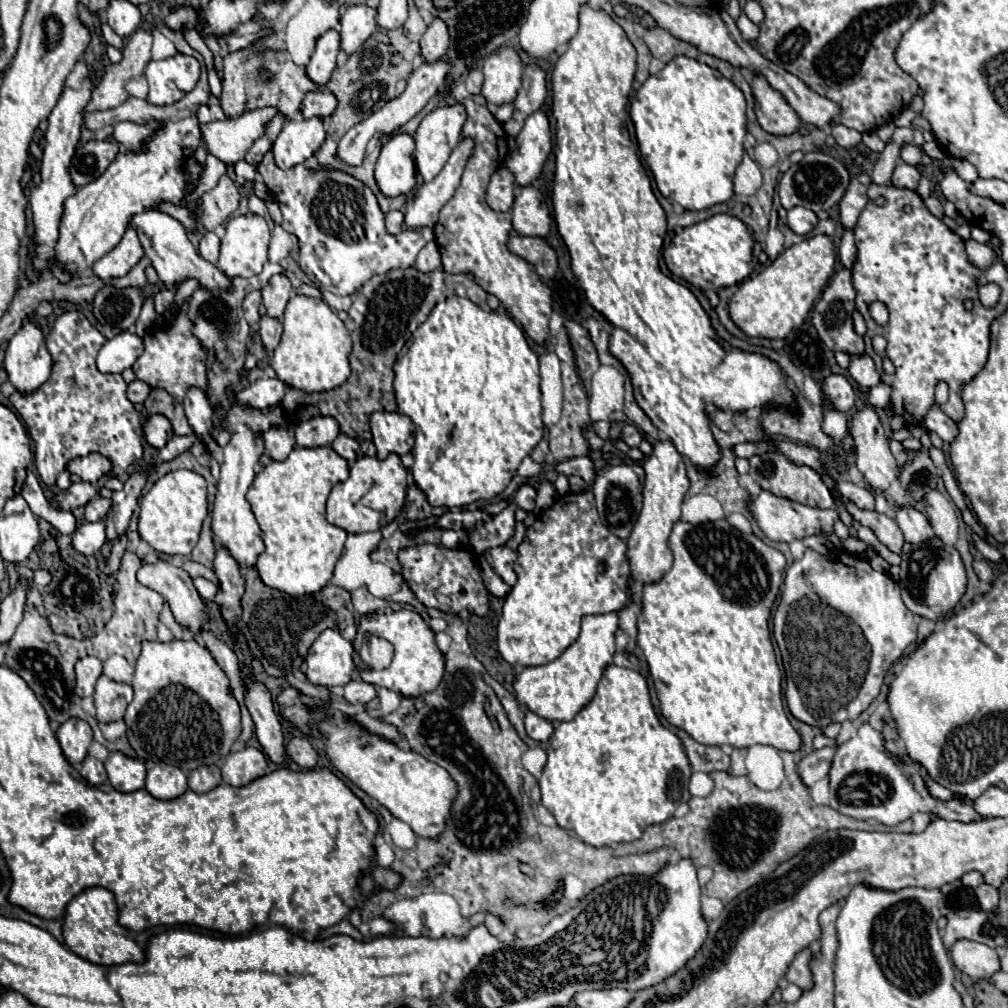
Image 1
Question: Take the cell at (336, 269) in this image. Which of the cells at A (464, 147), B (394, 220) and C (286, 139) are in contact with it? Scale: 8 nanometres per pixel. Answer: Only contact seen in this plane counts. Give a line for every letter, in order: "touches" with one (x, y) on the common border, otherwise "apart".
A: touches (420, 227)
B: touches (387, 229)
C: touches (279, 166)

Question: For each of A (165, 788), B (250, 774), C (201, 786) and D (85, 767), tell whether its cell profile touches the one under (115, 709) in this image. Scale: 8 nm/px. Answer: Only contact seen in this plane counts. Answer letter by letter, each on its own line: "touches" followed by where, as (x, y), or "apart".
A: touches (172, 764)
B: touches (226, 756)
C: touches (203, 765)
D: apart

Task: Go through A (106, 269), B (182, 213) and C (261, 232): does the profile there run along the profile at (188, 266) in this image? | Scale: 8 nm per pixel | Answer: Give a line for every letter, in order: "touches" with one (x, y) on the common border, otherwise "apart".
A: touches (138, 239)
B: touches (174, 217)
C: touches (221, 270)

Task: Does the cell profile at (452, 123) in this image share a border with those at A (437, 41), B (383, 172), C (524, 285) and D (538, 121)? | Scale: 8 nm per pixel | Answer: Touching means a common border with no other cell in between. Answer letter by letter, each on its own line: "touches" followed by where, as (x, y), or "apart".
A: apart
B: touches (413, 156)
C: touches (465, 119)
D: apart

